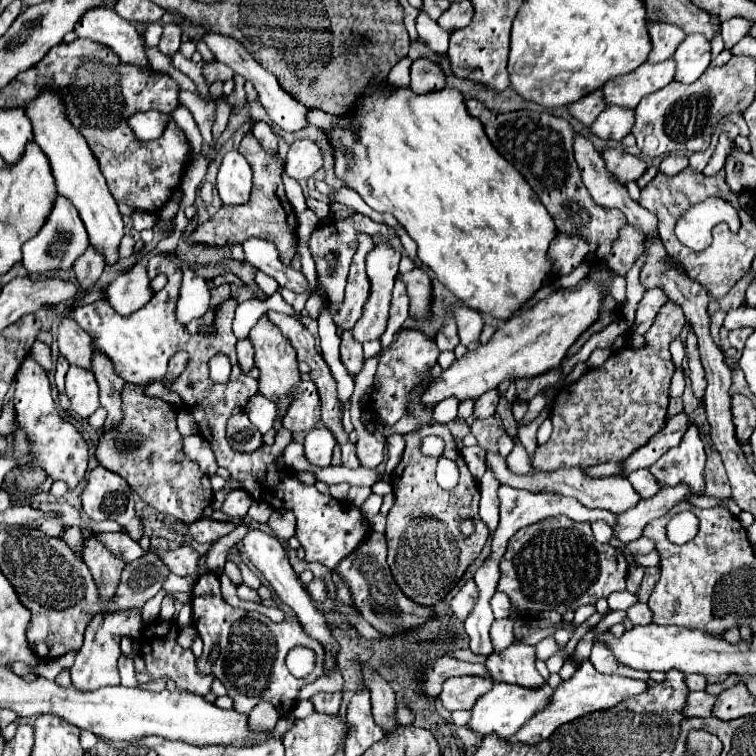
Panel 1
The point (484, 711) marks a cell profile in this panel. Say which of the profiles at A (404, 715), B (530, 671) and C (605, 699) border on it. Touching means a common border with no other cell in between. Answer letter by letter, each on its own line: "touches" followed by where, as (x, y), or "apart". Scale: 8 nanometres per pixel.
A: apart
B: touches (520, 685)
C: touches (531, 717)

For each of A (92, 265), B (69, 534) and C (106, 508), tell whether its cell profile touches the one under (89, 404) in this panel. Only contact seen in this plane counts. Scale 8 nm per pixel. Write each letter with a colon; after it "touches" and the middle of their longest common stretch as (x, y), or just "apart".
A: apart
B: apart
C: apart

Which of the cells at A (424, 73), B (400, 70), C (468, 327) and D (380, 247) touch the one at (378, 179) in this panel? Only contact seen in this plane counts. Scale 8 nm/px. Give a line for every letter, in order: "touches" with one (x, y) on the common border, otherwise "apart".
A: touches (425, 93)
B: touches (396, 89)
C: touches (472, 308)
D: apart

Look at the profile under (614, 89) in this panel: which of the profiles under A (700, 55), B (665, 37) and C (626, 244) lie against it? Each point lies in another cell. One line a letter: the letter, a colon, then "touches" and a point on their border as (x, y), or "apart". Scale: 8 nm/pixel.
A: touches (675, 67)
B: touches (659, 62)
C: apart

